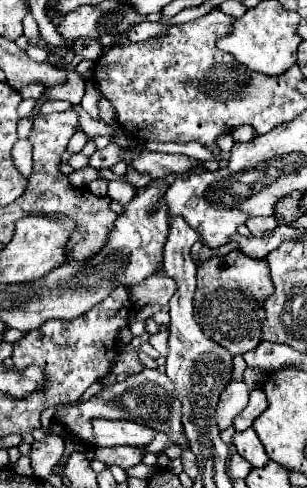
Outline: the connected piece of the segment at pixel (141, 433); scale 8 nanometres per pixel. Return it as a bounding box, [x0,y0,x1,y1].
[93,419,155,447]

